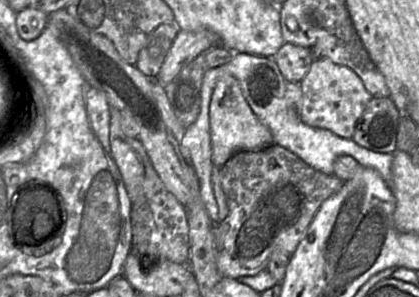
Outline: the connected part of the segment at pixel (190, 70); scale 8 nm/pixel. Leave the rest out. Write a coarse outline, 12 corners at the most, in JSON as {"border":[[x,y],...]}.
{"border":[[212,47],[164,86],[184,128],[197,118],[204,74],[233,52]]}

